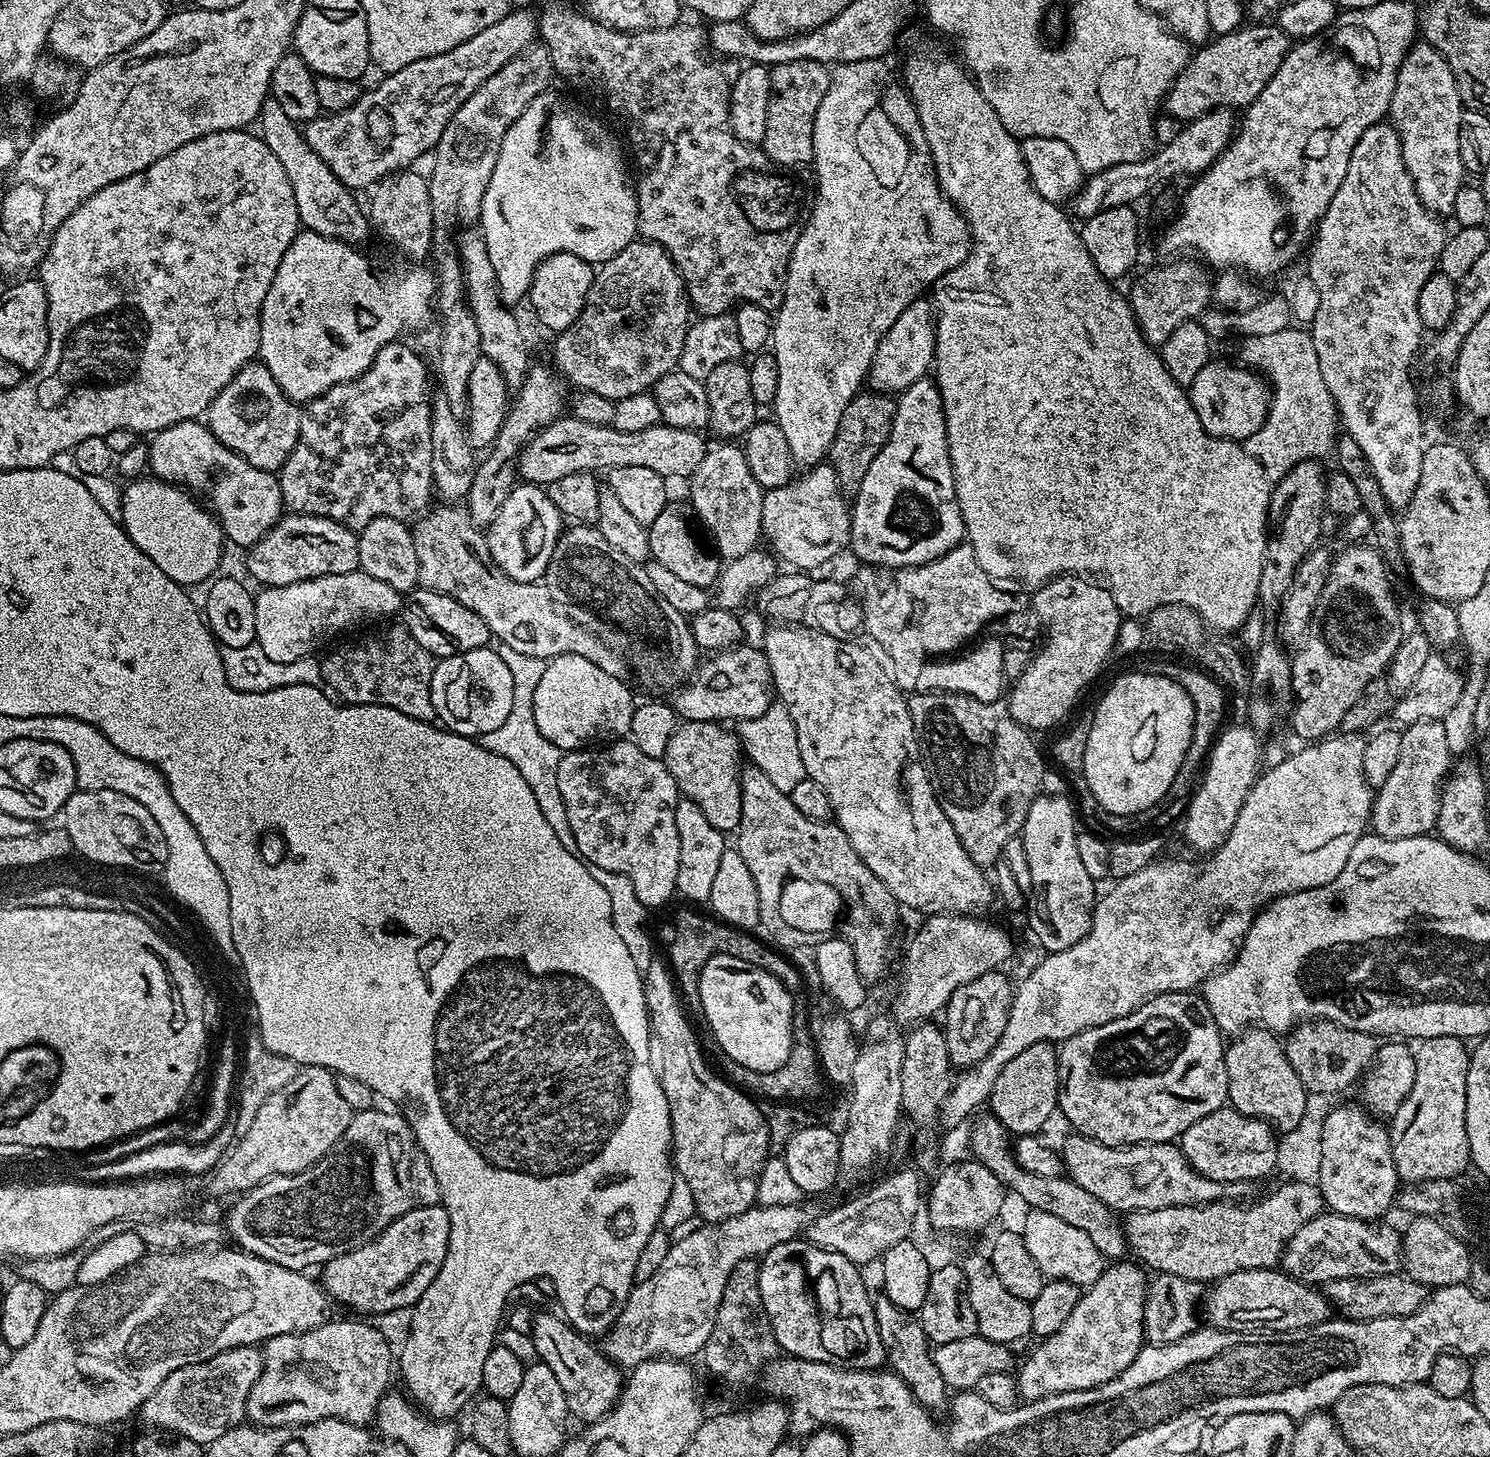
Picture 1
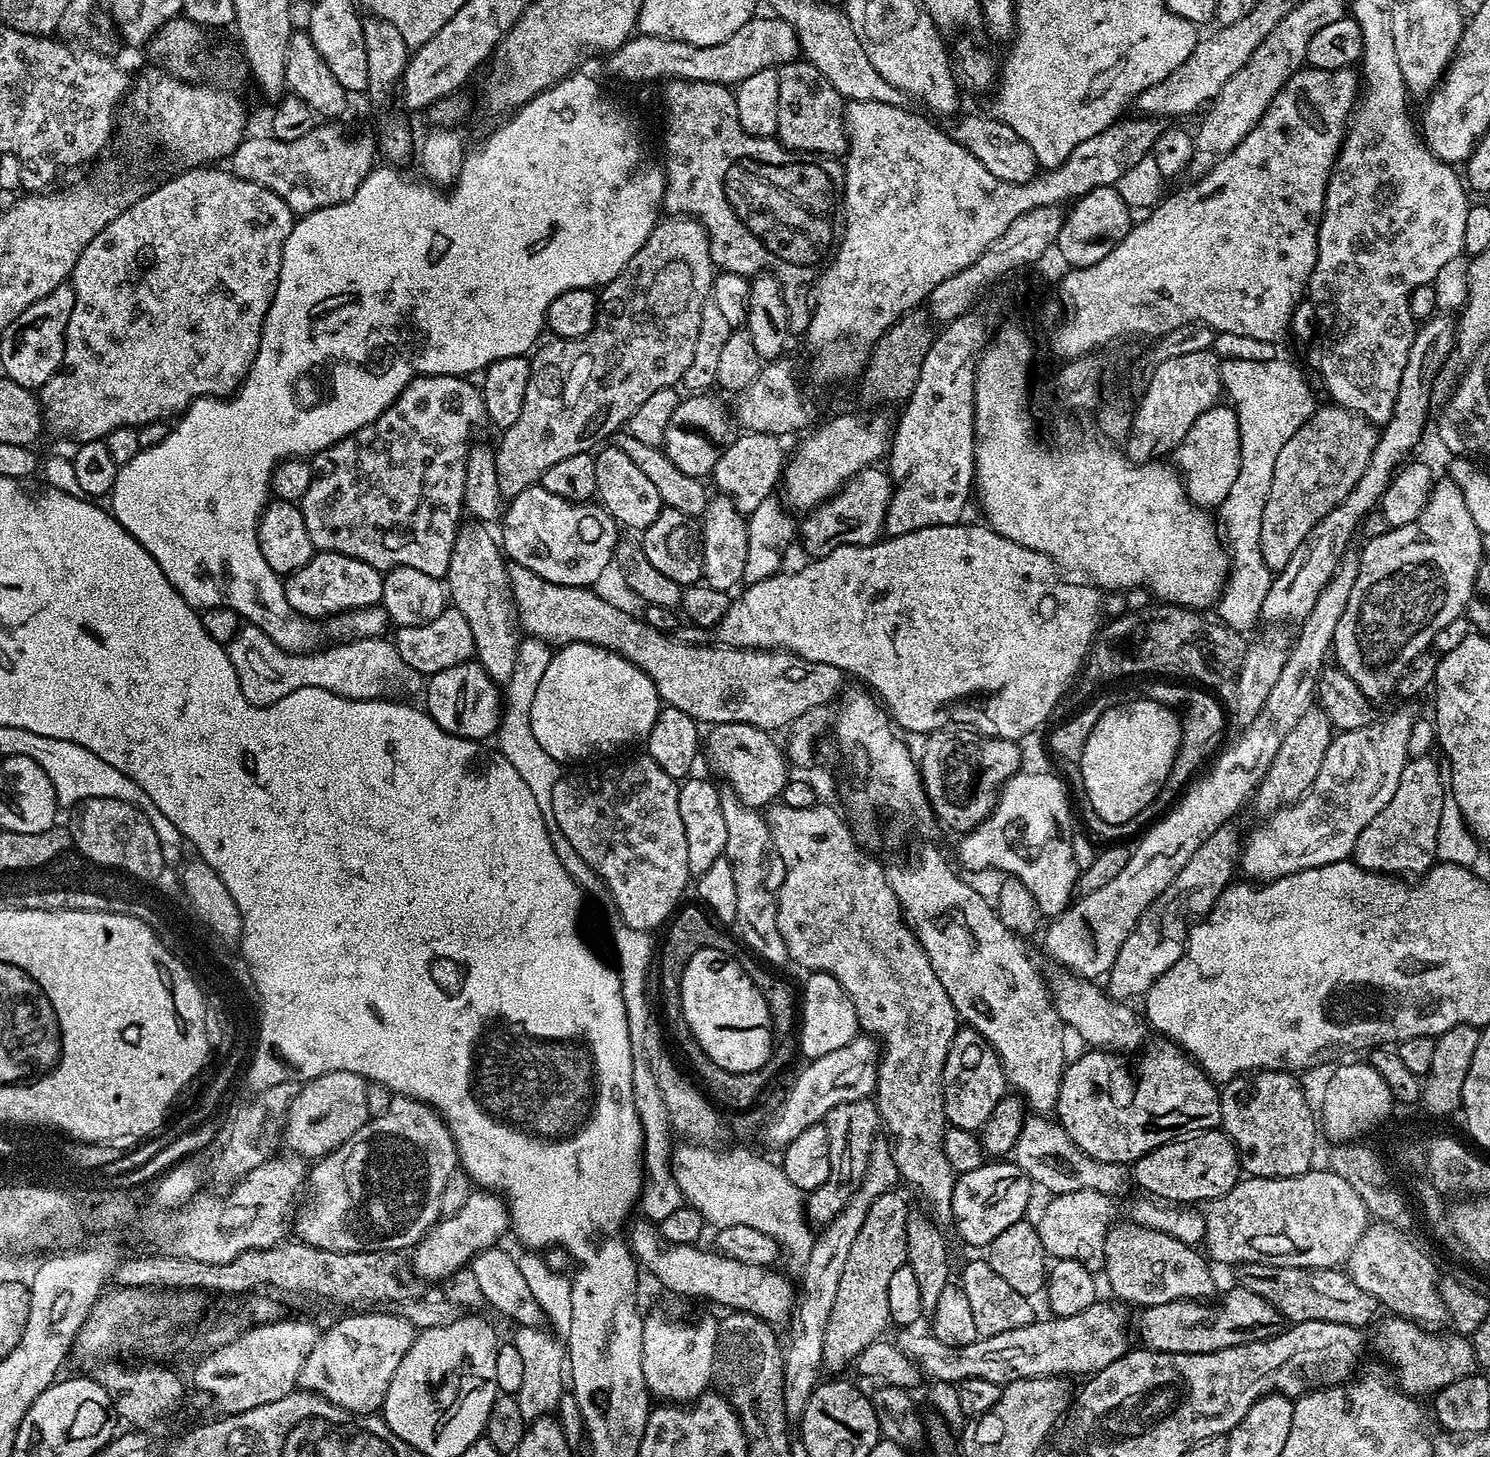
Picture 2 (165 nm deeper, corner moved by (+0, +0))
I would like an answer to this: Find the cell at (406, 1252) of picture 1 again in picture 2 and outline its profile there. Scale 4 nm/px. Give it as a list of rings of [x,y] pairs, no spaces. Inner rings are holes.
[[[476,1190],[473,1196],[466,1197],[464,1205],[453,1216],[447,1216],[437,1220],[421,1240],[415,1241],[416,1249],[412,1252],[412,1260],[410,1256],[410,1267],[421,1281],[444,1280],[454,1275],[477,1252],[493,1247],[499,1241],[496,1239],[510,1226],[510,1213],[505,1201],[499,1195],[484,1190]]]

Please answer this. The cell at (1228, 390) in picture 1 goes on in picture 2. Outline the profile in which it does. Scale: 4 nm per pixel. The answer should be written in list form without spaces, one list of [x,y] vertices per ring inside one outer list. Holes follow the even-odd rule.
[[[1217,402],[1210,410],[1206,410],[1206,414],[1200,414],[1198,422],[1194,422],[1194,426],[1190,428],[1179,448],[1175,449],[1175,456],[1174,464],[1184,481],[1189,500],[1205,510],[1212,510],[1223,504],[1230,494],[1230,488],[1234,486],[1234,481],[1238,479],[1240,465],[1240,427],[1235,407],[1224,402]]]

